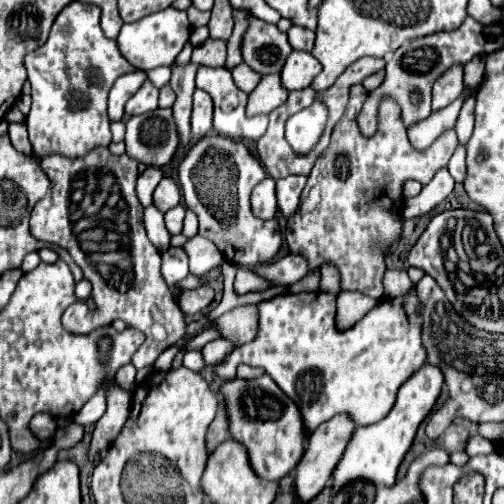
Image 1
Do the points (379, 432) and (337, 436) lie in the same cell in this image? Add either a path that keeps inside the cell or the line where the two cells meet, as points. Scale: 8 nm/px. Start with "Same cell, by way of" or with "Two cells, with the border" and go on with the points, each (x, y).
Two cells, with the border (330, 485), (337, 464), (340, 462), (341, 456), (344, 454), (345, 448), (348, 446), (349, 440), (352, 438), (357, 426)

